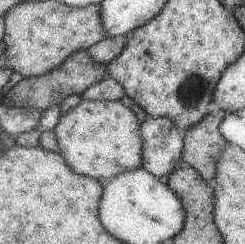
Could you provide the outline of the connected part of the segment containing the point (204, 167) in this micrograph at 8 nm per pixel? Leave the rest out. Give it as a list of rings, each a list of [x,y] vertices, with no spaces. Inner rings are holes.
[[[211,107],[196,125],[189,127],[183,135],[181,159],[184,165],[195,169],[211,183],[215,174],[215,163],[227,141],[218,131],[226,113],[218,107]]]

